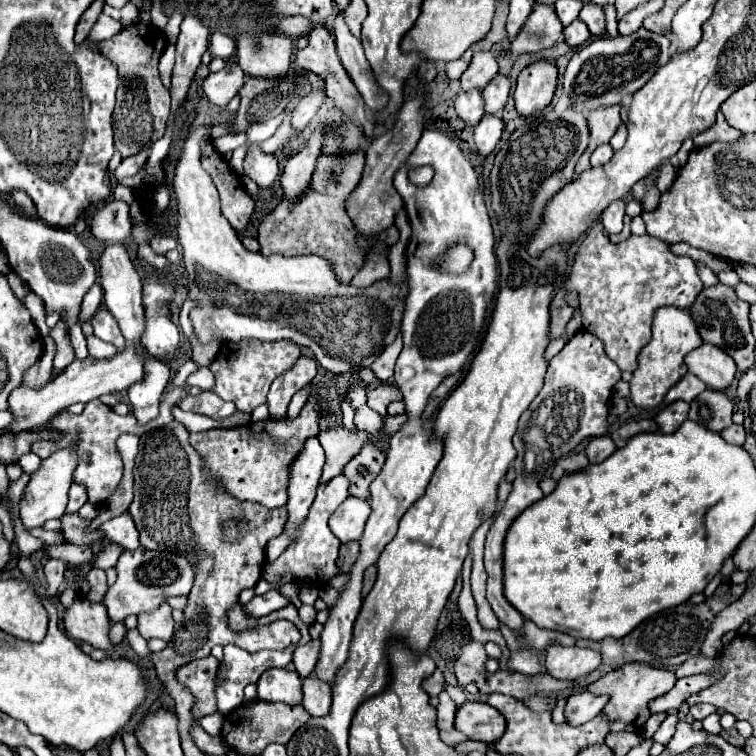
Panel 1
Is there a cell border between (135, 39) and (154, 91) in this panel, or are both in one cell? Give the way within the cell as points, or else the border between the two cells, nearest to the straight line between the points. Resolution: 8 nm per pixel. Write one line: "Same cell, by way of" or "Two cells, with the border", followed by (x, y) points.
Same cell, by way of (133, 50), (138, 68)

